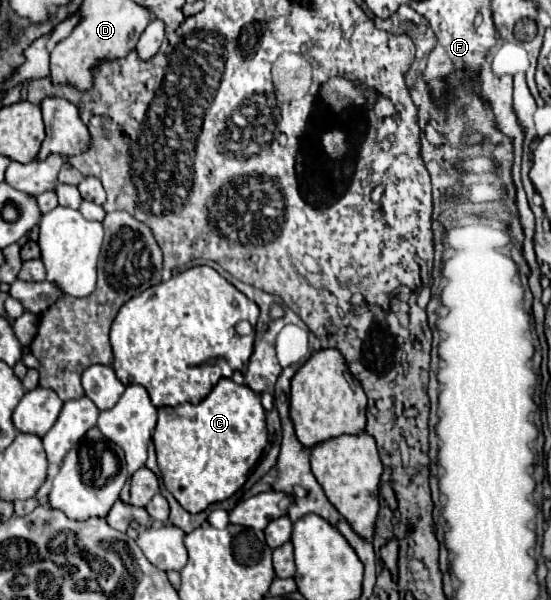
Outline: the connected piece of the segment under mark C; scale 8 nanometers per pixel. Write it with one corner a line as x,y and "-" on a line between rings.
222,378
198,404
186,402
174,408
160,408
152,440
156,446
164,486
188,512
196,514
214,502
230,498
248,480
263,455
264,446
268,444
266,410
260,404
260,396
246,388
246,384
236,384
230,378

